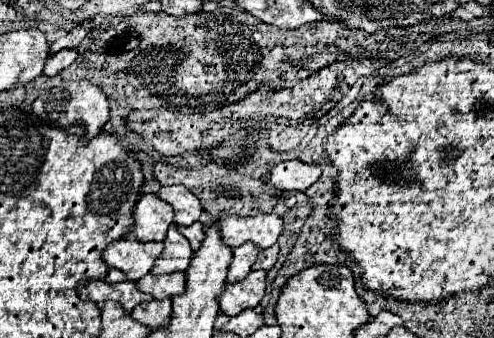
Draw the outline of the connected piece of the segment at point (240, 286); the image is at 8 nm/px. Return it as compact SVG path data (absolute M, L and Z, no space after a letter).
M251 270L245 280L235 284L225 284L225 290L221 292L219 308L227 316L237 316L239 312L247 308L255 308L265 294L265 278L267 274L263 270Z

